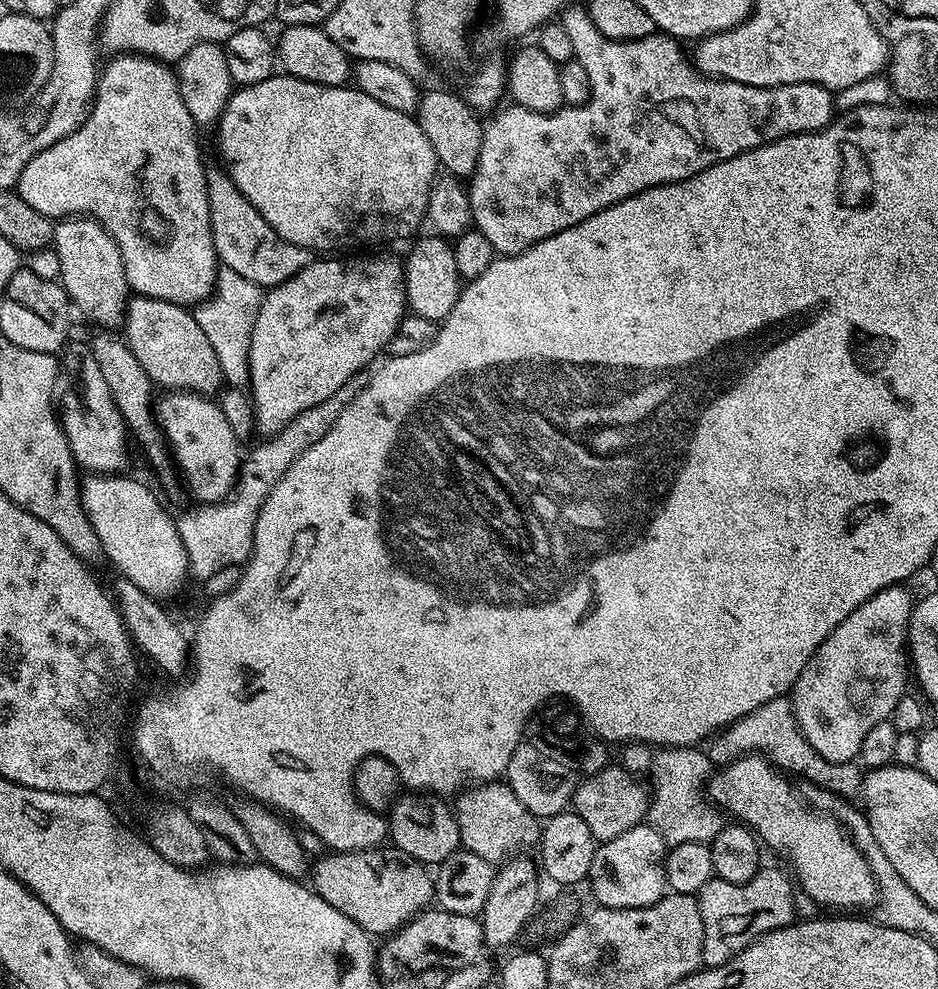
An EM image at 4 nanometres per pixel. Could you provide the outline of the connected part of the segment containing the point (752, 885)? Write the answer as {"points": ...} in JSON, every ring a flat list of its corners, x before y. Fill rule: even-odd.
{"points":[[764,866,761,867,758,874,754,874,754,878,750,878,750,882,745,884,735,884,713,878,710,882,706,882,706,886,702,886,698,899,702,914,702,958,707,967,717,968,730,962,730,958,734,958,739,952,746,950,746,946,759,936,764,936,768,932,793,923,794,917,797,915,796,896,793,881,789,877,788,880,778,869]]}

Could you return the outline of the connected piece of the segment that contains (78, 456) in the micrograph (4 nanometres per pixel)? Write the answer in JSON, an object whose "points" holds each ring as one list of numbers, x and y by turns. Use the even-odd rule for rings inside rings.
{"points":[[69,343,62,356,62,368,66,376,68,372,68,384,72,388,65,390,64,397,63,392,59,397,58,415,77,465,88,474,115,476,123,473,127,469,124,467,128,464,130,445,128,425,124,423,106,386,106,378,102,378,102,370,98,367,91,347,87,343]]}

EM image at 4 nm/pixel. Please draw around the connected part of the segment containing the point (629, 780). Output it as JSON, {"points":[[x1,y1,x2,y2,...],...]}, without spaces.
{"points":[[609,766,602,769,600,773,595,773,579,781,571,800,571,807,578,814,578,818,582,818,582,822,586,822,586,826,590,826,590,834,597,842,618,838,618,834,626,834,626,830,645,823,648,814,650,792,647,787,644,789,640,784,643,783,633,776,631,772,627,772,624,767]]}

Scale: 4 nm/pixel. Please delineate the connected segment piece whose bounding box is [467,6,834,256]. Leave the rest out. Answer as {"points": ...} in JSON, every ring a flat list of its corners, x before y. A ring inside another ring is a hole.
{"points":[[584,6,565,8,562,13,562,23,566,35,570,37,570,43,574,45,574,58,582,66,586,66,586,74,590,74,590,98,581,108,565,106,559,112,535,112,515,106,501,107,495,113,497,116,484,124,482,154,478,156,478,166,467,185,475,231,481,232,500,256,517,256,538,242,542,242,554,234,562,234,562,230,570,230,570,226,578,226,586,218,598,214,634,194,644,192,647,188,657,188,663,184,677,184,680,180,697,176,699,172,705,172,706,169,718,162,754,150,763,144,781,140,784,136,797,136,803,132,818,132,831,124,834,119,834,93,831,88,823,88,817,84,783,84,777,88,759,88,758,86,746,86,742,82,715,80,713,76,701,76,700,71,693,65,689,53,687,51,684,53,680,49,683,48,681,41,667,34,653,34,638,40,611,40,606,38,606,34,602,34,602,30,598,30,598,26,594,26,588,9]]}

